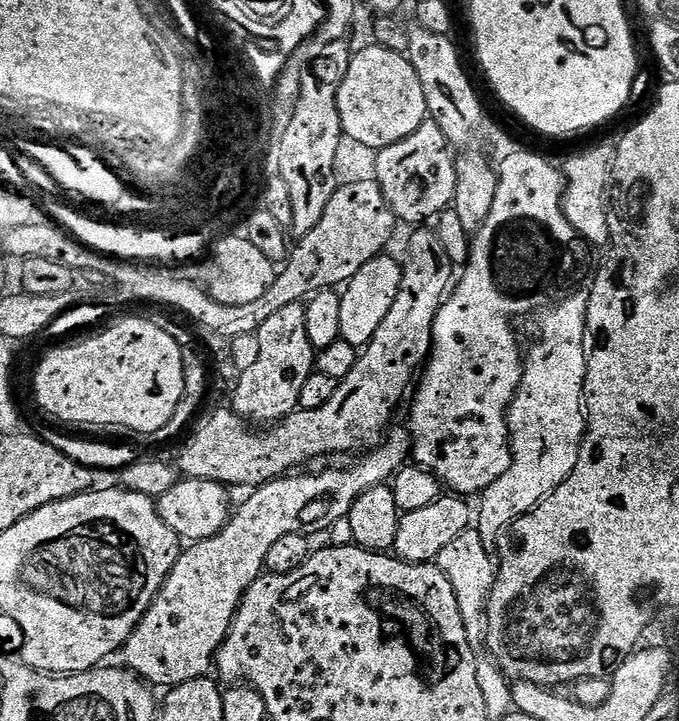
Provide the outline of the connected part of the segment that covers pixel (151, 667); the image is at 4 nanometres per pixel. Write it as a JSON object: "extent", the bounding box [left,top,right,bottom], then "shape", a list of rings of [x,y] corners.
{"extent":[122,427,412,690],"shape":[[[393,427],[379,446],[365,451],[357,464],[349,468],[328,468],[313,476],[289,474],[247,493],[248,501],[228,517],[228,524],[218,534],[205,540],[189,543],[180,553],[176,565],[170,570],[161,586],[156,601],[146,610],[138,626],[130,634],[122,649],[123,663],[149,685],[161,684],[164,690],[177,688],[182,682],[208,676],[214,668],[214,657],[223,646],[232,625],[232,619],[240,608],[240,599],[250,590],[252,583],[265,571],[267,555],[274,544],[286,534],[313,534],[324,532],[348,515],[350,506],[366,490],[379,484],[388,484],[403,468],[412,451],[412,436],[409,429]]]}

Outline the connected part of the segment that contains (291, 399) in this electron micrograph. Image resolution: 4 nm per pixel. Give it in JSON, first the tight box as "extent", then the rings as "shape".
{"extent":[230,303,314,426],"shape":[[[303,303],[291,304],[262,323],[256,337],[259,355],[250,370],[239,373],[230,407],[237,416],[256,426],[271,426],[300,408],[302,386],[314,371],[314,349],[306,334]]]}

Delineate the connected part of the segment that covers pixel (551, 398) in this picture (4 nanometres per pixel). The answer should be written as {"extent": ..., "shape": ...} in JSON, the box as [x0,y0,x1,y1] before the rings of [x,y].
{"extent":[478,291,589,546],"shape":[[[573,291],[559,304],[547,309],[539,317],[540,333],[536,336],[536,345],[527,349],[522,382],[516,391],[516,397],[508,407],[508,439],[512,442],[512,465],[498,482],[494,482],[479,497],[478,529],[482,542],[492,546],[507,532],[509,526],[520,516],[534,510],[550,496],[578,466],[578,454],[586,431],[586,409],[584,407],[584,383],[588,369],[589,349],[584,349],[584,340],[588,330],[588,292]]]}

